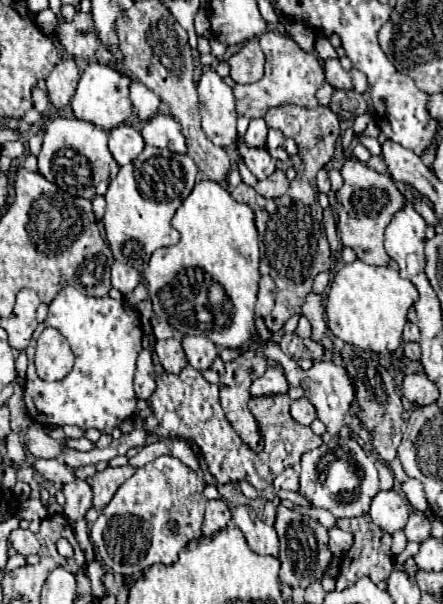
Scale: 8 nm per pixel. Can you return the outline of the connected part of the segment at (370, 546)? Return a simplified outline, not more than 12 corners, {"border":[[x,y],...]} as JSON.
{"border":[[371,516],[337,520],[353,534],[337,588],[369,576],[383,582],[393,568],[392,537]]}

